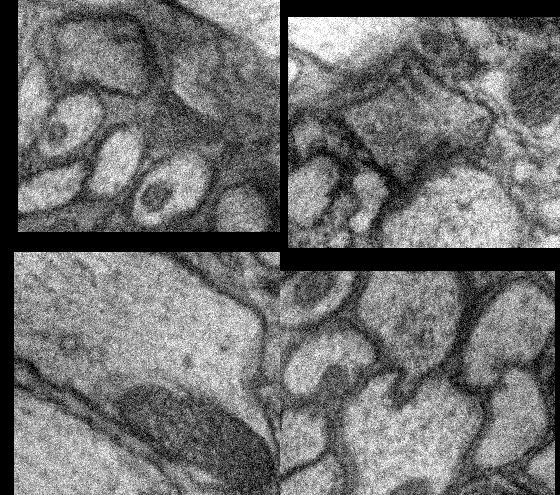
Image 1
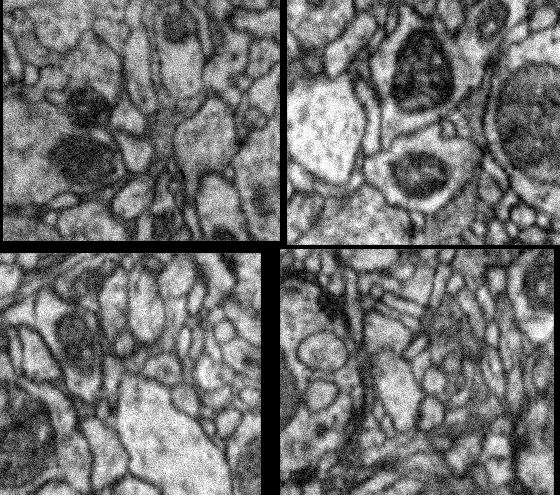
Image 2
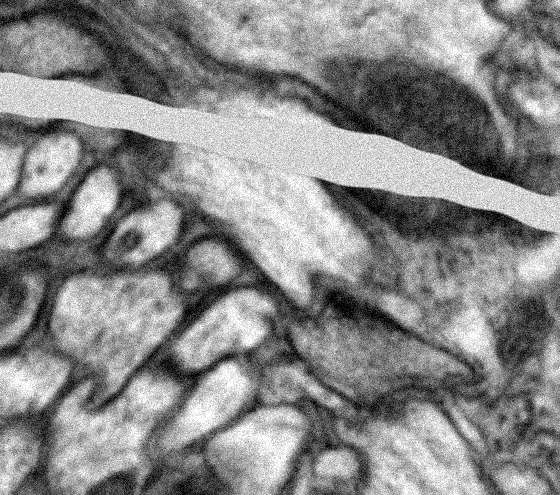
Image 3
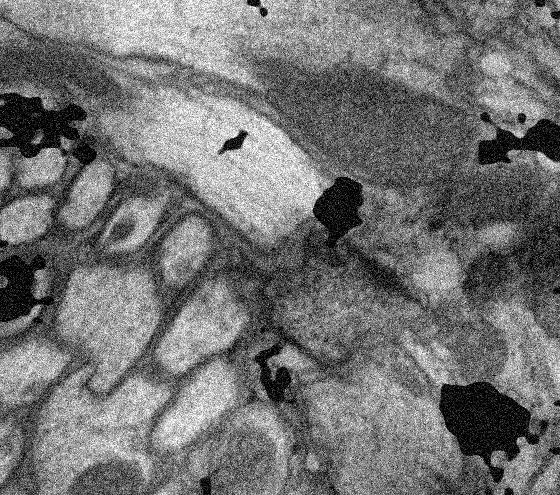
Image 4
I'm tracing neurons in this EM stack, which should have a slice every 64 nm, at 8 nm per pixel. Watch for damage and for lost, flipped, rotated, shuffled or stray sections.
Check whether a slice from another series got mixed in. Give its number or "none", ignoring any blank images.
2

